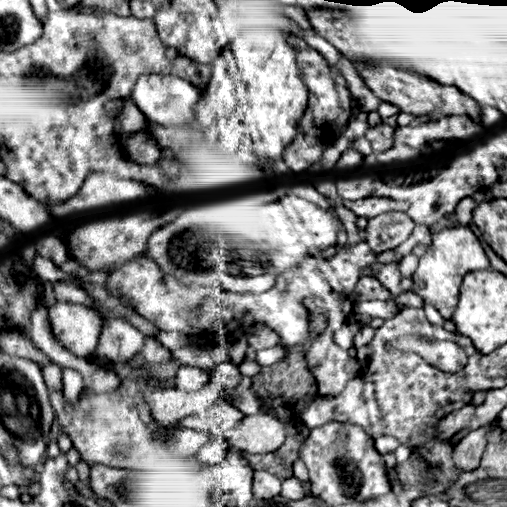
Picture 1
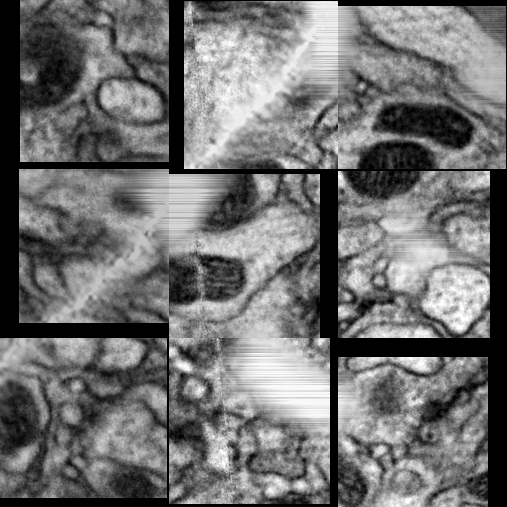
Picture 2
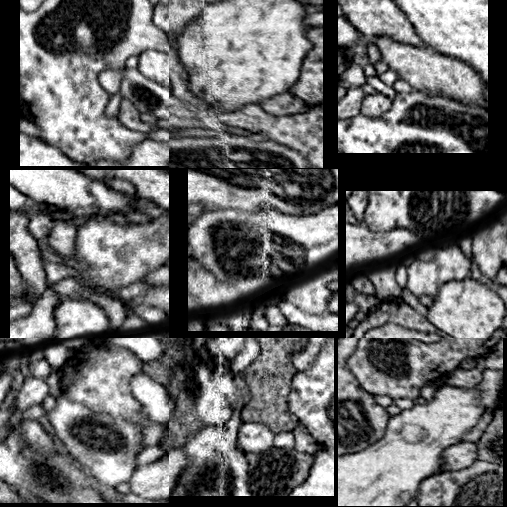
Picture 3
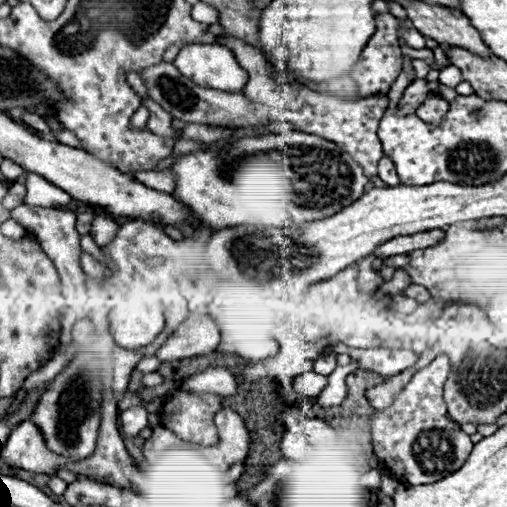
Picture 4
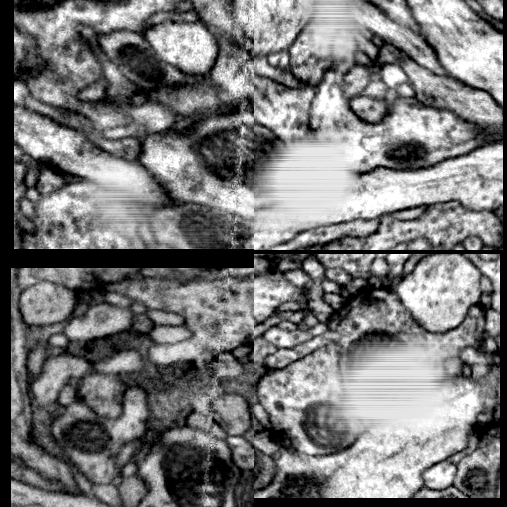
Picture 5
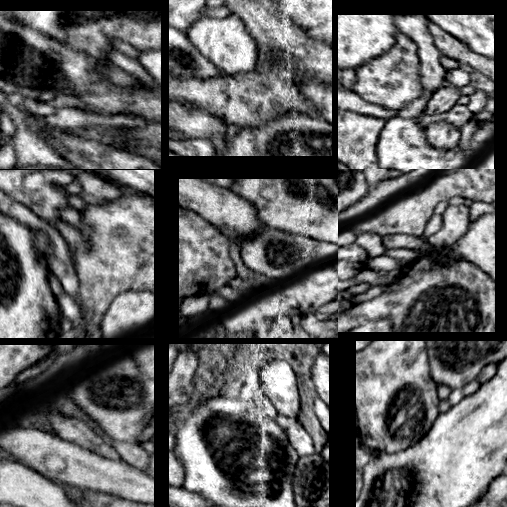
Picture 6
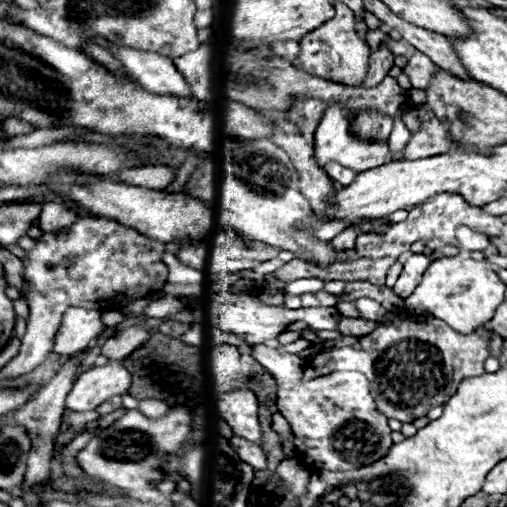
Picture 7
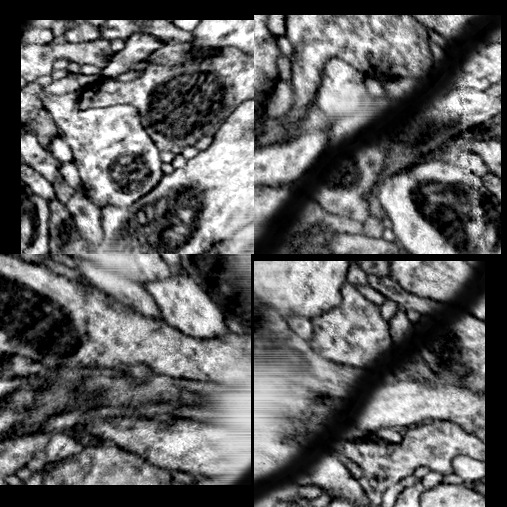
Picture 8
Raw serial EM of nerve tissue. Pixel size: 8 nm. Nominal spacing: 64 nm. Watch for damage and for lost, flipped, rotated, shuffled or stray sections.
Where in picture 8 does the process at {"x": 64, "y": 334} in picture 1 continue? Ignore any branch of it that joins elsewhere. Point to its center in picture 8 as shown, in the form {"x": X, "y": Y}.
{"x": 343, "y": 88}

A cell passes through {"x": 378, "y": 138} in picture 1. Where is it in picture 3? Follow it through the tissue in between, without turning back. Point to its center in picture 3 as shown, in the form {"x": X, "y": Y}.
{"x": 374, "y": 105}

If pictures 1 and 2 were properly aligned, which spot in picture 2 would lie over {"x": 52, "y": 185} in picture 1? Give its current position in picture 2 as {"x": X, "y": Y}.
{"x": 25, "y": 179}

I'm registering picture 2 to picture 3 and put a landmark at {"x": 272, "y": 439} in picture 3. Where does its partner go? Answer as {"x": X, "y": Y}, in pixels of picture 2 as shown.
{"x": 284, "y": 486}

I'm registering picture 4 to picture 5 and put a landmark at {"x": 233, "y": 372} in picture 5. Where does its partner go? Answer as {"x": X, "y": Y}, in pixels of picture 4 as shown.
{"x": 319, "y": 385}

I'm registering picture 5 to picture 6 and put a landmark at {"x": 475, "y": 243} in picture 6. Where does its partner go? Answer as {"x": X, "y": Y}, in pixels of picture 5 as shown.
{"x": 410, "y": 288}

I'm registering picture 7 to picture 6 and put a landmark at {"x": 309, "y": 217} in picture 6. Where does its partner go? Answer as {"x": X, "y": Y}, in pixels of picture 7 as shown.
{"x": 229, "y": 210}

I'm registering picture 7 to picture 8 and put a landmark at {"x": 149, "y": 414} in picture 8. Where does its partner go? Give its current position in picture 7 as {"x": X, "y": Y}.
{"x": 151, "y": 187}

